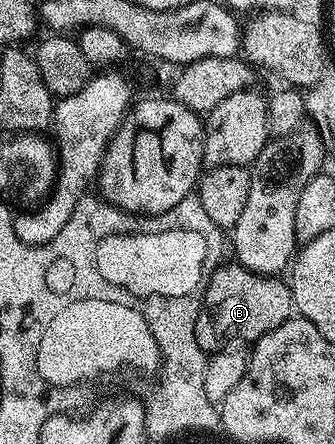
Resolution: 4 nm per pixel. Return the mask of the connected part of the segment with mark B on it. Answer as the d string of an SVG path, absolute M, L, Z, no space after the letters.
M221 264L212 271L212 277L208 279L208 289L204 291L202 303L203 314L194 328L194 336L198 336L198 348L211 356L223 346L233 344L251 344L257 342L266 332L278 328L287 318L293 317L292 288L283 277L255 274L239 264Z

